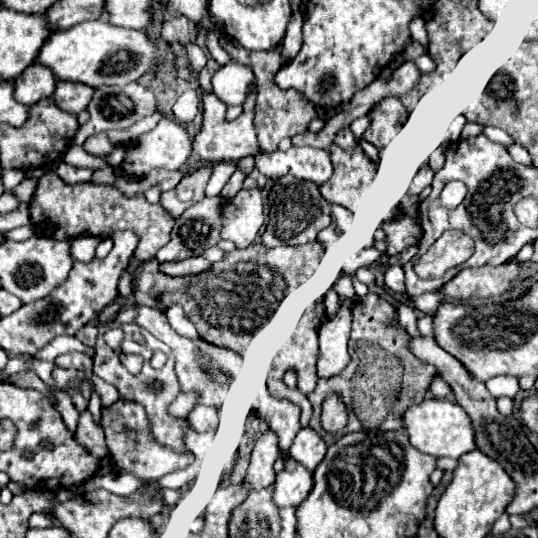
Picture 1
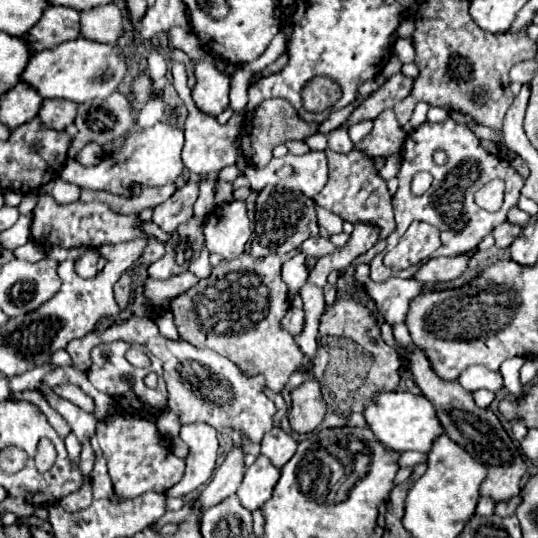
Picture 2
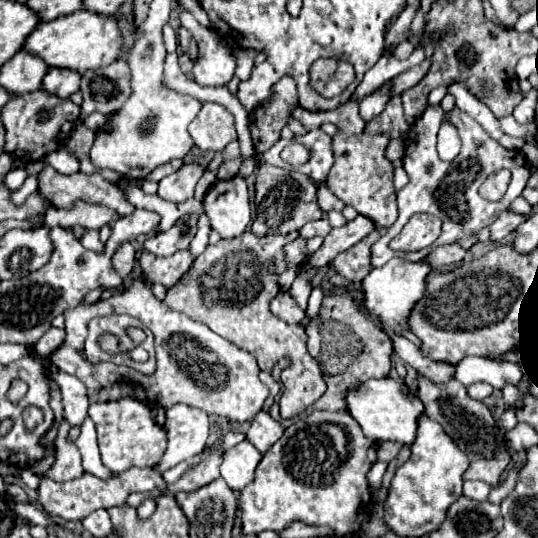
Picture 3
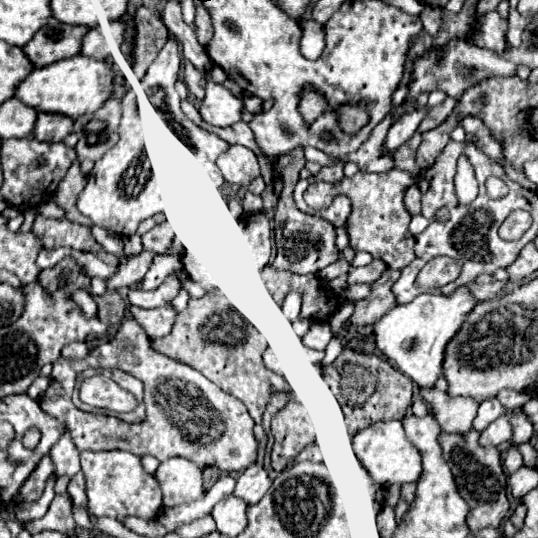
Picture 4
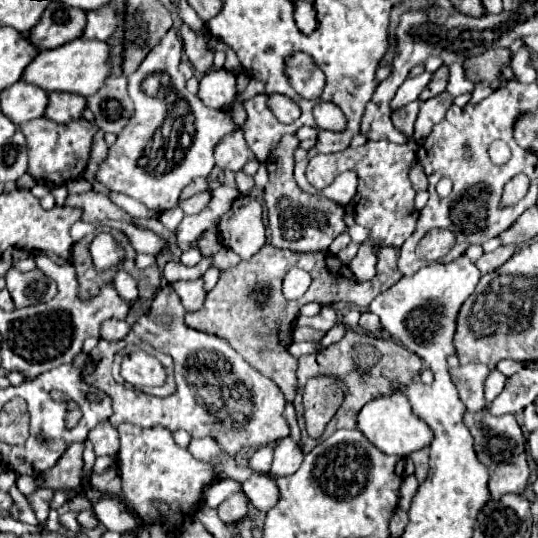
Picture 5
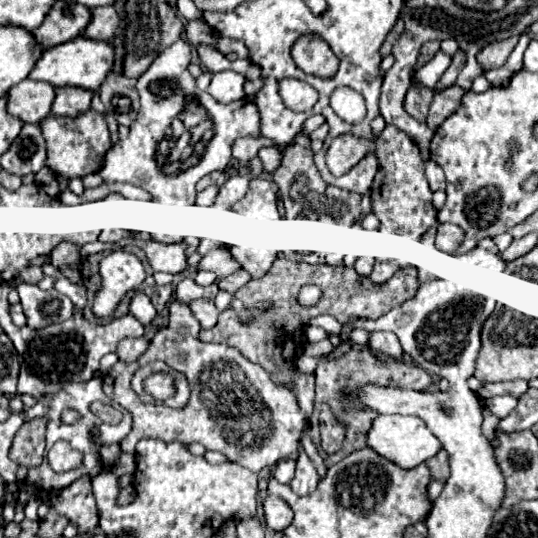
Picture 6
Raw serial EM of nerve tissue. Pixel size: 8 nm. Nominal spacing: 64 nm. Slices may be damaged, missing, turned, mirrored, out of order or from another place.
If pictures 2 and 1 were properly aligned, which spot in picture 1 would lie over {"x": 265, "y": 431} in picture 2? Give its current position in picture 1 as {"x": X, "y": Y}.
{"x": 292, "y": 435}

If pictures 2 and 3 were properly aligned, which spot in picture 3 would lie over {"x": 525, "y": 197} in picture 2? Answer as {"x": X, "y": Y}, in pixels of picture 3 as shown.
{"x": 528, "y": 192}

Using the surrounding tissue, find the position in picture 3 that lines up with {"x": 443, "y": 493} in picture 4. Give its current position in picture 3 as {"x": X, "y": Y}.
{"x": 436, "y": 448}

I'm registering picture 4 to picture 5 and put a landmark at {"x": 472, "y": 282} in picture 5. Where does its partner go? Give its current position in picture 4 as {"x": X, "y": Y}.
{"x": 476, "y": 309}

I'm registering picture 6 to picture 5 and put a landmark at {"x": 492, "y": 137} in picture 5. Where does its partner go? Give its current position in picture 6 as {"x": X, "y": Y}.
{"x": 505, "y": 131}

